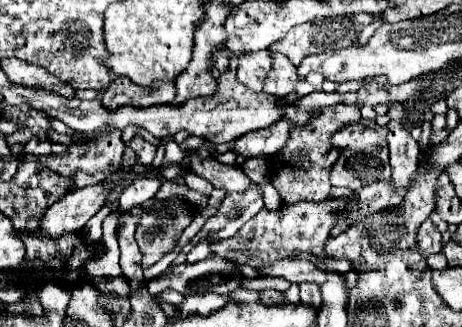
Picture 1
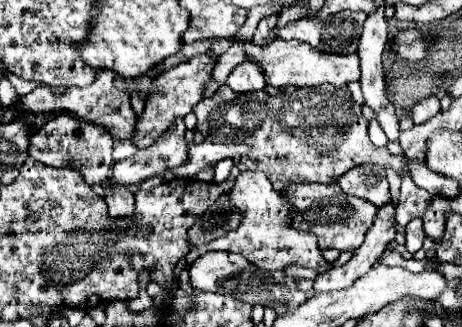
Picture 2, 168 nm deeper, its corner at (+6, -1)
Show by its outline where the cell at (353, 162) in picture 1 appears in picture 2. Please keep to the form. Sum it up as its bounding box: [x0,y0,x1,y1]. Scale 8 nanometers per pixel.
[337,166,389,208]

